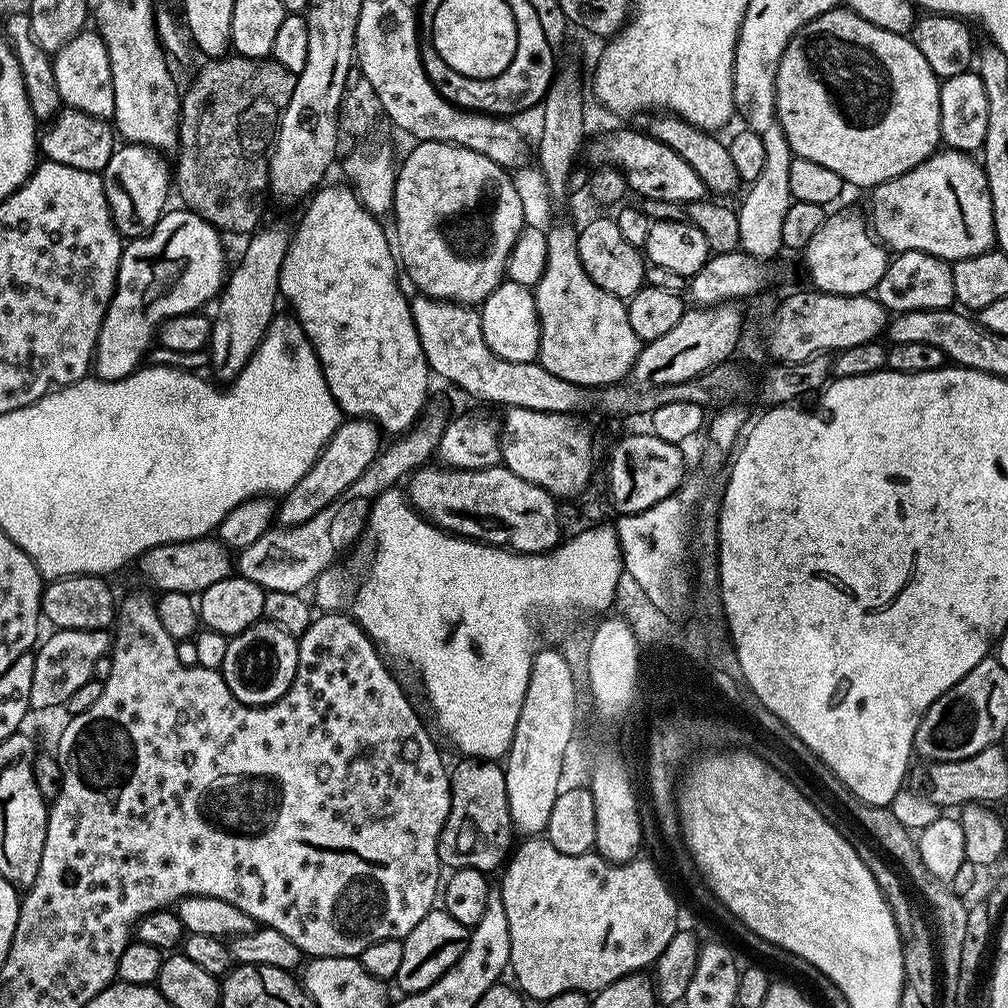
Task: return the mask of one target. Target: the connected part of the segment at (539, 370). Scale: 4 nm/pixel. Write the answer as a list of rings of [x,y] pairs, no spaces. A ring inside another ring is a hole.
[[[416,294],[410,300],[414,326],[418,330],[418,338],[422,342],[424,360],[433,373],[436,372],[444,380],[457,384],[464,392],[469,392],[476,400],[485,400],[488,404],[504,404],[505,409],[525,408],[526,410],[542,410],[543,412],[575,413],[591,402],[593,389],[582,384],[566,382],[566,378],[558,378],[558,374],[550,374],[536,360],[530,362],[506,362],[486,346],[486,338],[482,338],[482,322],[480,313],[475,307],[467,304],[455,304],[452,300],[436,300],[433,296]]]

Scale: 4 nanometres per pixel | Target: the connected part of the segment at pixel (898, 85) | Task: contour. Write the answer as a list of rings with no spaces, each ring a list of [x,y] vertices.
[[[847,6],[831,8],[826,14],[814,18],[806,26],[800,28],[800,33],[786,46],[780,59],[778,74],[776,75],[776,113],[780,119],[782,130],[786,134],[786,142],[790,142],[793,157],[810,158],[810,162],[818,162],[834,170],[845,182],[845,185],[857,184],[860,188],[871,190],[877,184],[884,184],[888,180],[898,178],[924,160],[928,160],[941,147],[940,139],[940,86],[941,77],[930,70],[930,62],[922,58],[922,50],[914,46],[914,42],[907,35],[899,36],[890,30],[882,30],[882,26],[874,26],[866,22],[866,18],[858,18]]]

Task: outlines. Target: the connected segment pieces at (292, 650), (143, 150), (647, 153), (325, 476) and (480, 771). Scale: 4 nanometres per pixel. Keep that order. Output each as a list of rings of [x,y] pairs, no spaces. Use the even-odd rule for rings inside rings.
[[[259,619],[246,630],[229,639],[226,646],[223,673],[226,686],[243,704],[272,704],[294,682],[298,670],[297,637],[286,634],[282,626],[274,626],[266,619]]]
[[[121,143],[113,152],[110,162],[103,170],[104,189],[106,190],[106,200],[110,206],[110,214],[112,221],[116,223],[116,230],[124,238],[135,238],[137,236],[145,236],[149,230],[160,221],[161,216],[166,211],[164,203],[168,200],[168,188],[170,192],[170,164],[164,160],[155,148],[147,148],[145,144],[129,144]]]
[[[621,126],[613,132],[593,135],[586,144],[586,156],[593,160],[593,165],[614,168],[624,175],[628,187],[637,192],[644,200],[665,200],[666,202],[690,202],[705,199],[706,189],[703,182],[694,174],[690,162],[682,158],[670,146],[658,142],[643,131],[635,132],[632,128]]]
[[[348,418],[341,422],[330,442],[326,442],[318,454],[314,466],[306,470],[306,474],[291,490],[279,497],[276,520],[285,528],[293,528],[302,522],[310,522],[318,510],[326,510],[326,506],[337,503],[347,493],[348,487],[364,473],[366,466],[370,466],[370,462],[380,455],[380,436],[381,429],[373,420]]]
[[[460,758],[450,772],[450,814],[440,831],[438,858],[445,869],[473,868],[485,874],[499,869],[513,847],[514,829],[506,802],[503,767],[494,760]],[[509,847],[509,848],[508,848]]]

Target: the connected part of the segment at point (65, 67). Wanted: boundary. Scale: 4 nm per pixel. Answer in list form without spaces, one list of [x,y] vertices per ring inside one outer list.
[[[85,30],[70,38],[70,42],[66,42],[66,46],[54,54],[52,69],[54,82],[58,82],[58,94],[67,107],[77,108],[91,116],[115,117],[110,58],[99,32]]]

